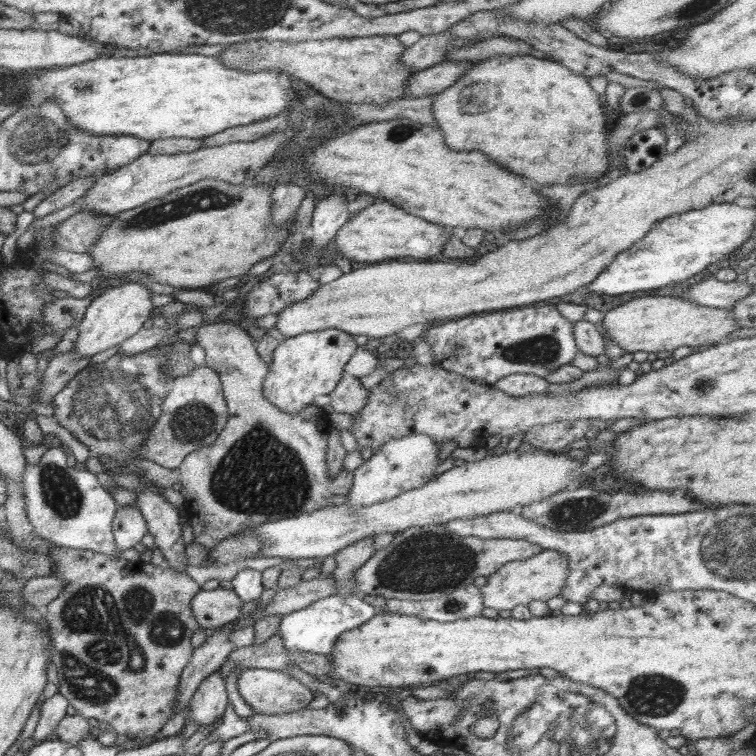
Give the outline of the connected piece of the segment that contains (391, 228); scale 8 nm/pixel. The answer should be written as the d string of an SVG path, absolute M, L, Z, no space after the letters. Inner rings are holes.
M384 202L384 204L374 204L358 211L354 218L346 222L344 226L337 232L335 236L336 246L346 258L356 260L356 262L382 262L386 258L402 258L408 256L406 260L428 261L442 258L444 245L449 239L449 230L445 227L428 222L419 216L411 215L402 208L394 206L394 204Z

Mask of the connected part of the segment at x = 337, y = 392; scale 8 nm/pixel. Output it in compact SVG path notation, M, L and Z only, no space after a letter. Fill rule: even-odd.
M344 372L340 382L329 395L334 412L355 415L367 403L369 389L358 377Z

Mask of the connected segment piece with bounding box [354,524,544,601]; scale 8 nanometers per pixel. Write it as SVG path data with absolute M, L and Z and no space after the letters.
M445 525L410 527L394 534L392 543L376 551L366 564L362 564L354 579L361 596L424 601L471 586L476 577L490 577L504 564L527 560L542 550L540 545L526 540L482 540L476 536L457 536L448 532Z

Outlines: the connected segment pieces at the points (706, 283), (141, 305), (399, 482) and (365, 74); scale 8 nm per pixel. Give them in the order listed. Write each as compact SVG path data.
M710 277L692 285L692 288L686 290L686 294L682 294L682 298L700 306L730 309L739 300L752 293L753 290L746 281L722 282Z
M129 281L112 287L95 298L86 309L78 325L78 339L74 343L77 357L88 357L99 363L118 353L120 343L137 334L153 310L151 291L140 281Z
M423 434L388 441L374 451L370 459L364 460L358 468L353 470L353 485L347 494L345 504L351 508L370 506L424 486L433 478L434 470L439 465L439 449L438 443Z
M392 35L358 38L342 36L340 38L334 37L302 42L256 39L243 40L230 45L230 49L216 56L226 68L238 70L238 72L262 72L264 70L266 72L280 72L280 74L294 76L295 79L311 86L324 97L340 103L382 104L404 99L406 83L408 83L410 75L414 75L414 72L406 70L400 64L400 57L402 57L402 53L404 53L406 48L402 46L398 37Z

